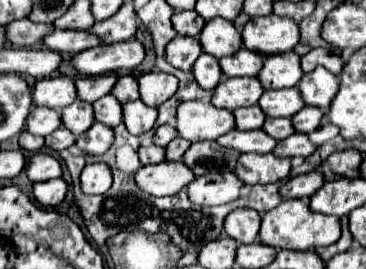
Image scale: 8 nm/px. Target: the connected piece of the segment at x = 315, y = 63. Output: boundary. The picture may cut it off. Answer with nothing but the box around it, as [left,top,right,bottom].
[302,48,346,74]

